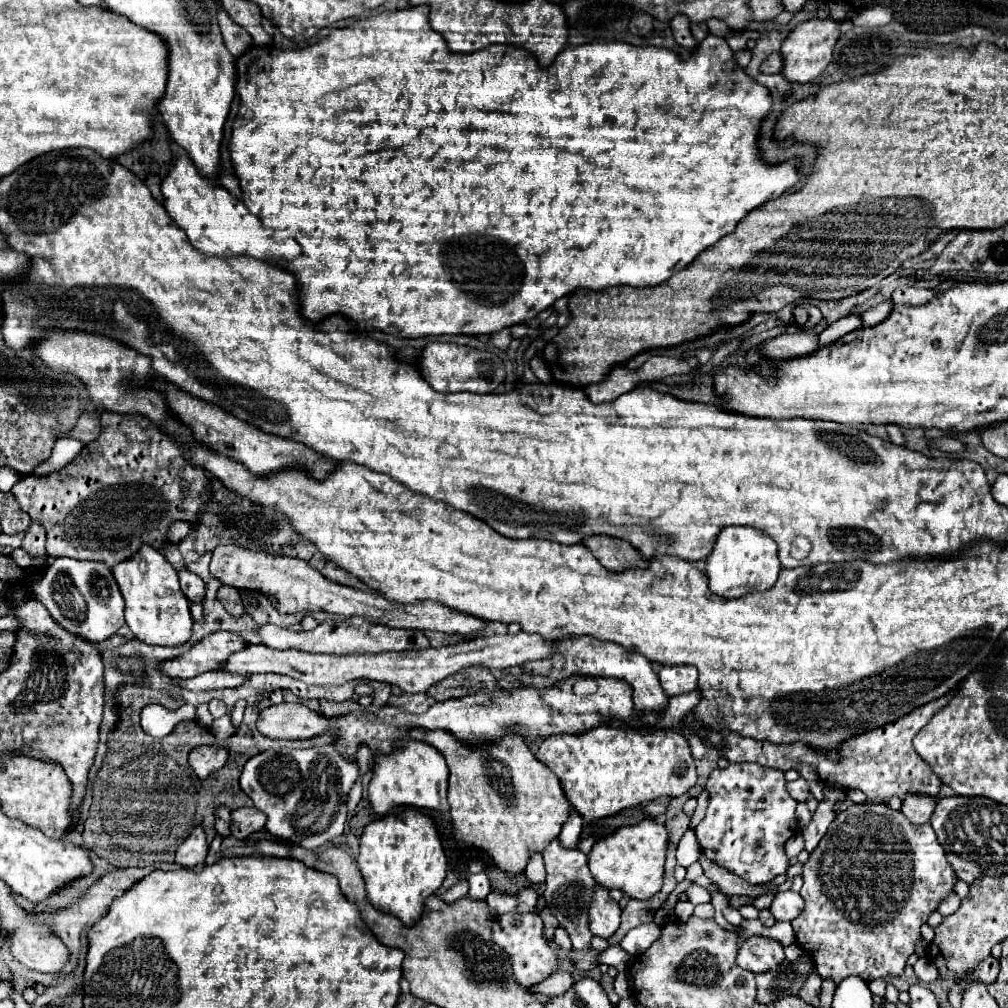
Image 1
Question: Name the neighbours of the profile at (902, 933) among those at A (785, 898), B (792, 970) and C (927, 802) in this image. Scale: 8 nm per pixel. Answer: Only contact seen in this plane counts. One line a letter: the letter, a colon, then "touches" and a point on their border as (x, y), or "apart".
A: touches (803, 905)
B: touches (811, 958)
C: touches (910, 821)

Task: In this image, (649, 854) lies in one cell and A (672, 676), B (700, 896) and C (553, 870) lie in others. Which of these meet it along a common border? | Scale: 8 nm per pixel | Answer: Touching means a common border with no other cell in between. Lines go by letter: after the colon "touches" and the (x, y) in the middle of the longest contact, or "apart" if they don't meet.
A: apart
B: apart
C: touches (590, 870)

